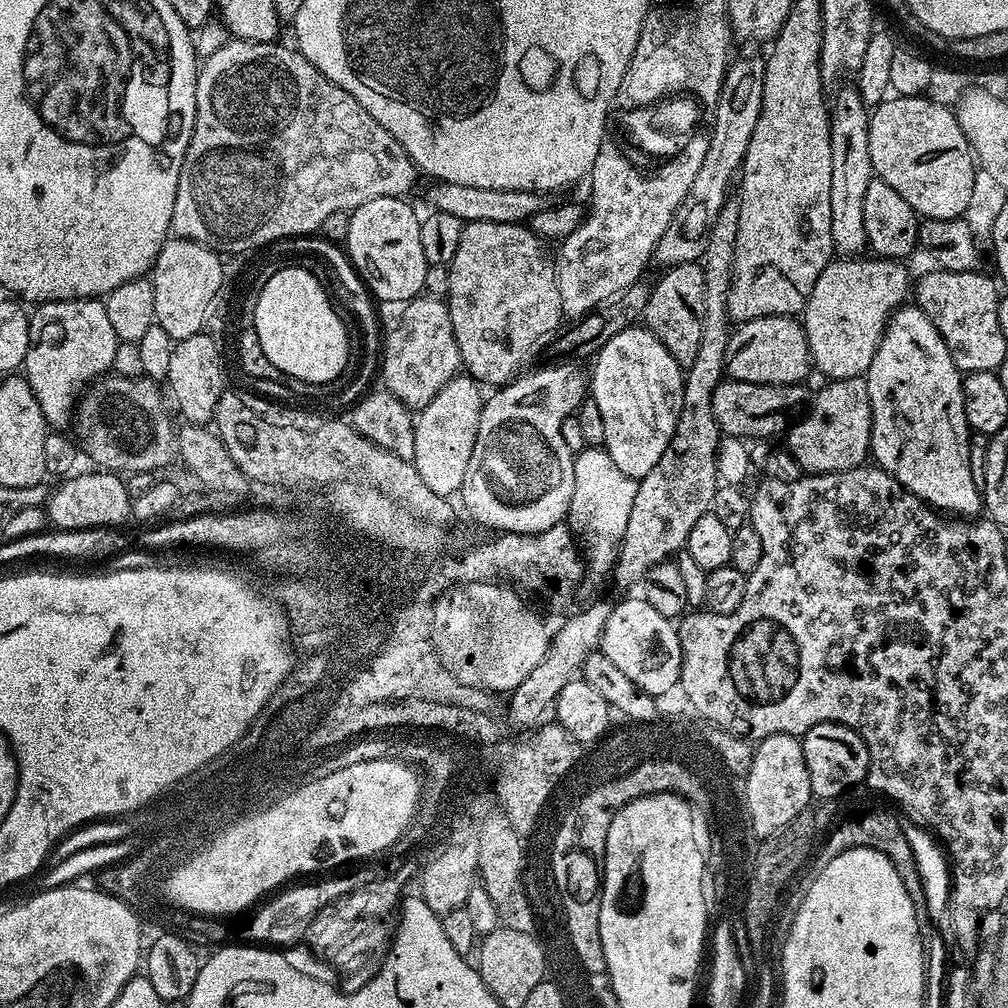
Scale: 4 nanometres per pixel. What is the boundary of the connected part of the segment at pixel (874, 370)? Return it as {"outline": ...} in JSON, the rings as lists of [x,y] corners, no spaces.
{"outline":[[[905,302],[889,315],[866,379],[872,411],[871,459],[889,472],[907,492],[913,492],[935,509],[950,508],[954,514],[981,511],[982,496],[978,491],[977,477],[976,480],[972,477],[972,460],[968,457],[970,429],[964,413],[962,373],[952,361],[942,334],[938,334],[926,313],[915,303]]]}

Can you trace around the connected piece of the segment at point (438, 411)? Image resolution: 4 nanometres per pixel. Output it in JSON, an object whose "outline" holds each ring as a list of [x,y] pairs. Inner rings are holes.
{"outline":[[[457,374],[452,381],[424,408],[419,409],[414,420],[414,454],[410,463],[416,467],[416,475],[434,494],[452,498],[460,491],[462,478],[466,472],[466,462],[470,460],[470,450],[474,448],[474,438],[478,428],[478,418],[482,407],[481,385],[467,374]]]}

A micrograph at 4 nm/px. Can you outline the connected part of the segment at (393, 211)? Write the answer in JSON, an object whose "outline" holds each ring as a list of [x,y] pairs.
{"outline":[[[398,196],[374,198],[352,209],[348,220],[347,257],[378,301],[407,302],[425,291],[424,279],[429,264],[422,254],[421,217],[416,216],[407,199]]]}

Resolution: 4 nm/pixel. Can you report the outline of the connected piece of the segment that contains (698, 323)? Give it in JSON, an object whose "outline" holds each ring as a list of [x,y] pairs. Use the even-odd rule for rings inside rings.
{"outline":[[[699,263],[675,264],[663,273],[664,277],[647,293],[642,311],[642,324],[656,336],[681,366],[687,370],[698,356],[702,342],[704,314],[704,269]]]}

